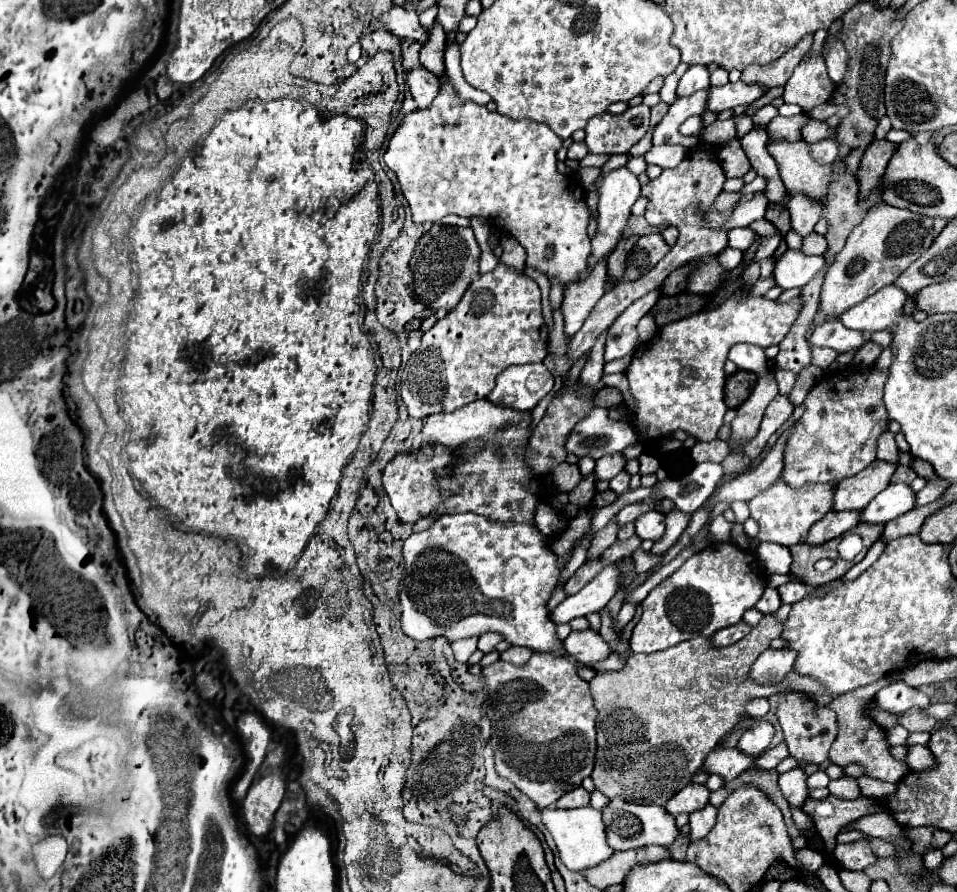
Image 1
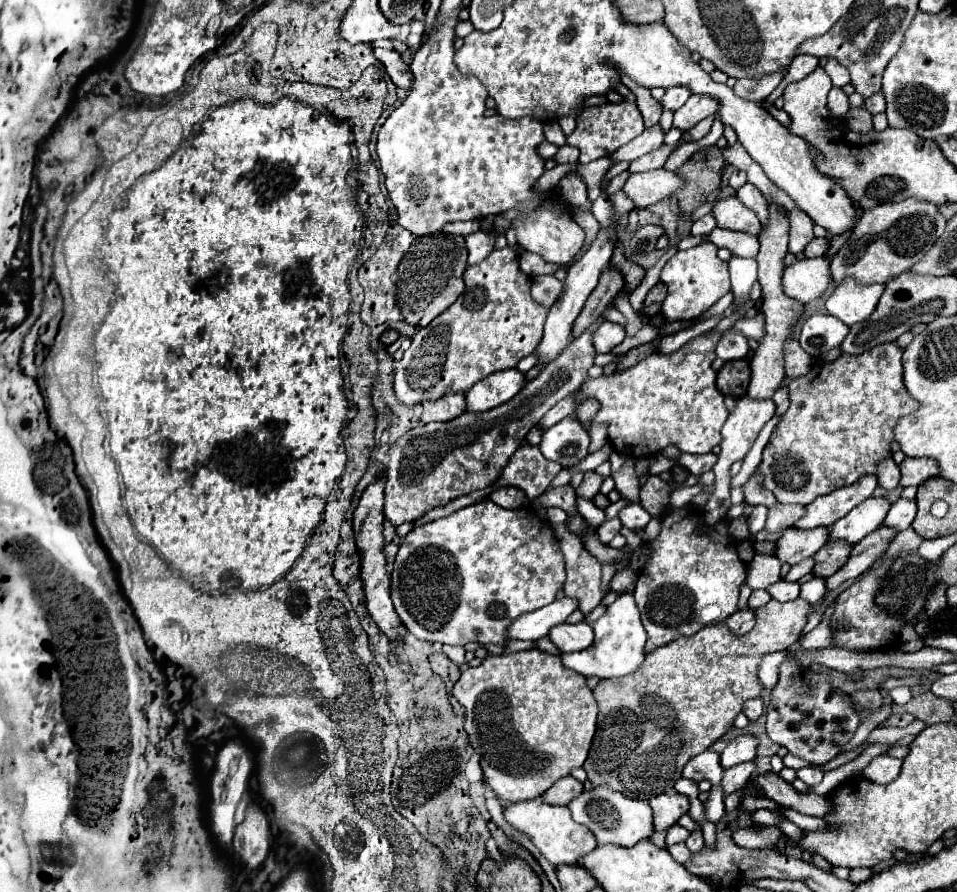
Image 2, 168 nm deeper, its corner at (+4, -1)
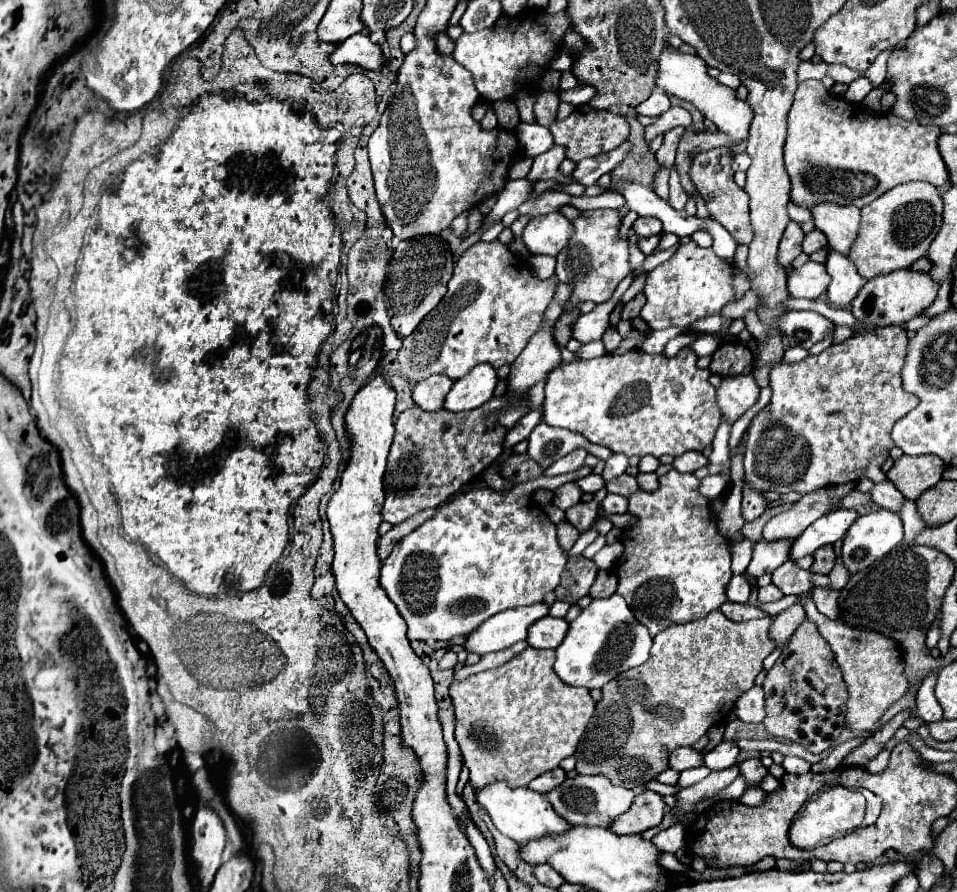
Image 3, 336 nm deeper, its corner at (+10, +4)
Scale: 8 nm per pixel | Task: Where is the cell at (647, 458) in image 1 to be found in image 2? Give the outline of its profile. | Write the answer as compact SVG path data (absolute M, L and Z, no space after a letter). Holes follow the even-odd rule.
M649 475L640 489L639 499L642 507L654 518L661 515L669 505L669 496L667 481Z

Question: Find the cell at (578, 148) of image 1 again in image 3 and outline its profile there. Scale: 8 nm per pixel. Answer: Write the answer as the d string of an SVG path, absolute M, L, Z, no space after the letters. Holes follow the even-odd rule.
M553 146L551 150L547 150L545 154L537 156L533 162L531 172L527 174L529 180L537 182L537 180L555 180L559 183L569 184L575 182L571 177L559 174L559 164L565 160L565 148L563 146Z

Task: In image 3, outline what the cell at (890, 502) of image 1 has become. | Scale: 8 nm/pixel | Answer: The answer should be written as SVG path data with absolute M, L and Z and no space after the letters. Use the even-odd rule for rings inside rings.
M833 510L819 520L815 520L795 542L791 548L791 560L813 554L819 546L835 544L845 538L851 524L859 518L857 510Z

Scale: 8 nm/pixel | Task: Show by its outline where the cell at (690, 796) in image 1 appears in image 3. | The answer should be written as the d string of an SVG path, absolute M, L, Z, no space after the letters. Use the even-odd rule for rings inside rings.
M643 790L641 794L637 794L629 812L617 818L617 824L613 824L611 830L615 834L641 834L657 826L667 812L669 812L669 806L665 804L661 794Z

